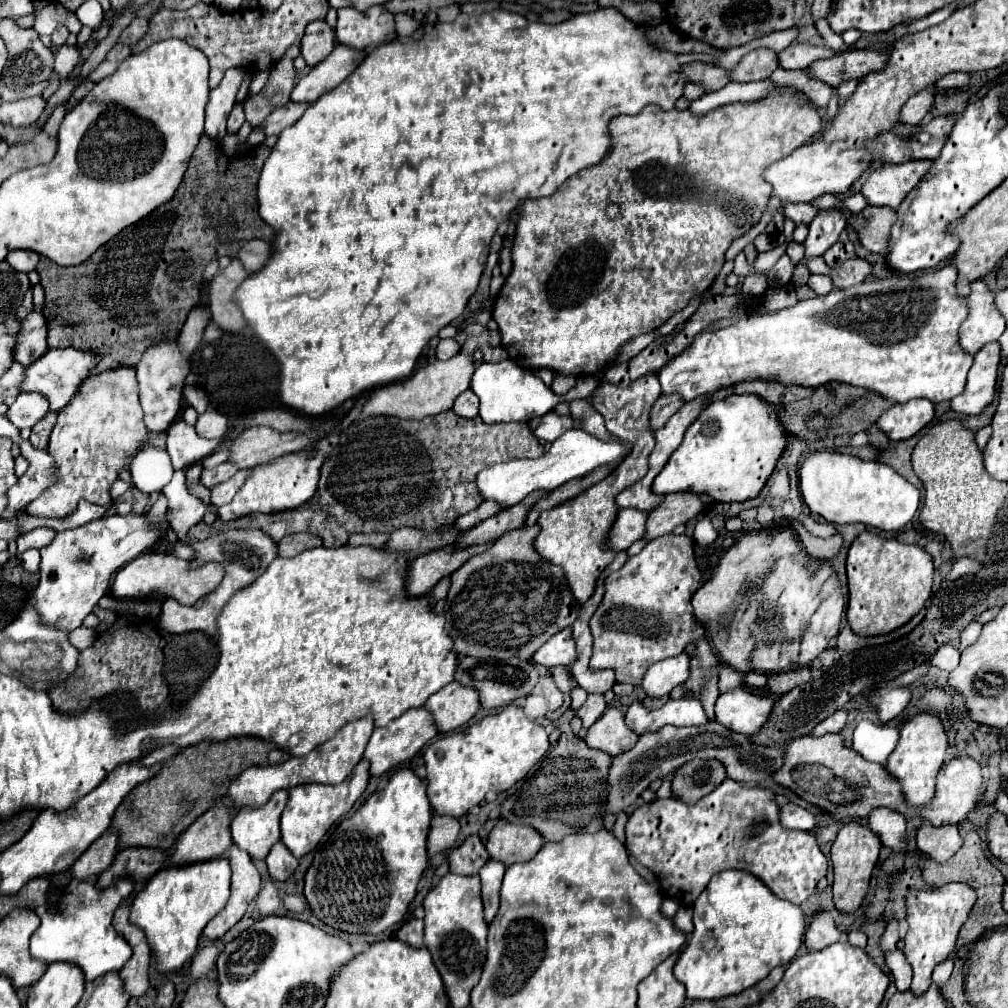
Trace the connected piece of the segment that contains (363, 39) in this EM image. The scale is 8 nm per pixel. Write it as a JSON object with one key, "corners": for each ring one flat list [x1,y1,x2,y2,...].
{"corners":[[353,7,339,9,335,31,339,43,351,49,367,49,397,37,395,17,383,7,369,7,367,11]]}

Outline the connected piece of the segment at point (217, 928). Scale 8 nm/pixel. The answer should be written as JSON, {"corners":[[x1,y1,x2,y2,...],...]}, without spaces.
{"corners":[[233,845,225,851,223,857,229,861,233,871,231,897,227,907,217,917,213,917,203,929,203,935,207,939,223,937,245,915,249,901,253,901,261,889,261,875,255,869,247,851,241,851,239,847]]}

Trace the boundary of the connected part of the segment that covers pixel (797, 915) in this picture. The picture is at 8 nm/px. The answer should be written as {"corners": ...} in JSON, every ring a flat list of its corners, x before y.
{"corners":[[729,869,713,875,705,891,693,905,693,933,675,963,675,979,685,985,689,999,719,999,737,995,757,981,765,979,771,969,787,965,799,951,803,935,807,931,807,917,803,909,777,897,765,883,749,871]]}

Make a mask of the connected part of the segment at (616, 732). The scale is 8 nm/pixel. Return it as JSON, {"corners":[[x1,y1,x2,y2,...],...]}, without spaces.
{"corners":[[609,707,605,715,601,715,587,731,587,745,601,749,609,755,621,755,629,751,637,741,639,735,631,731,625,723,625,717,621,715,619,709]]}

